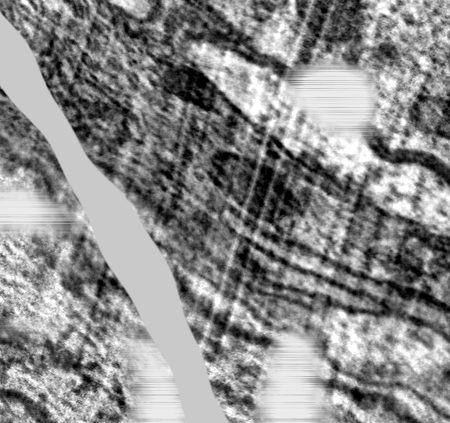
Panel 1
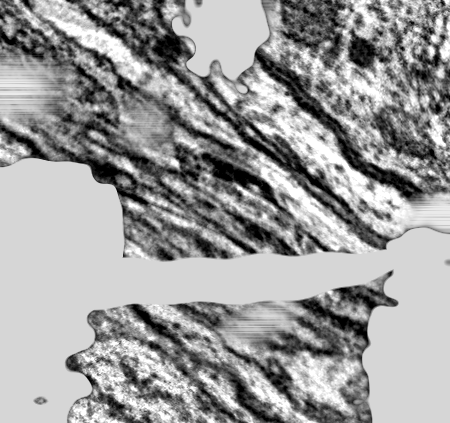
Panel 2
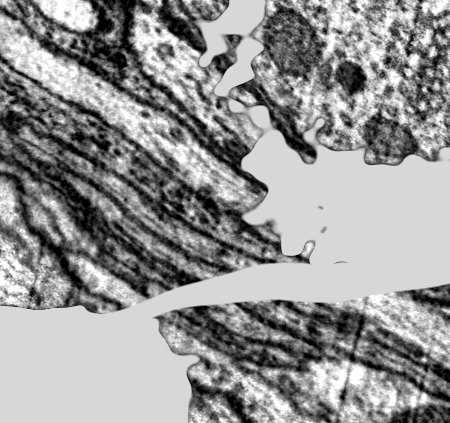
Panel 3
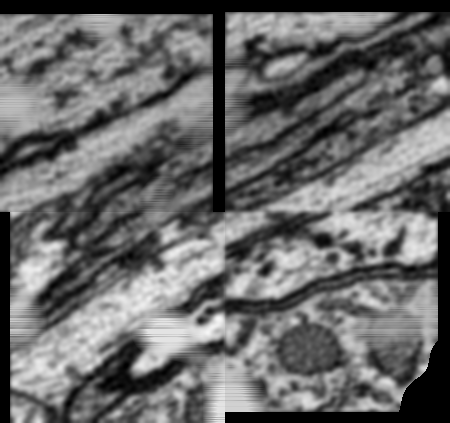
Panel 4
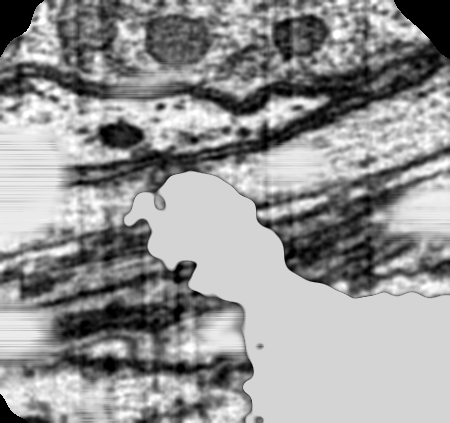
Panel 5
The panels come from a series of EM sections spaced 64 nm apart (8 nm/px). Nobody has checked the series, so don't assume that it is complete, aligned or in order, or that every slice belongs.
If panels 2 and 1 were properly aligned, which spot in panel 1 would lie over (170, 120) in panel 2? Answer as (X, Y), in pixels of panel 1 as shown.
(199, 142)

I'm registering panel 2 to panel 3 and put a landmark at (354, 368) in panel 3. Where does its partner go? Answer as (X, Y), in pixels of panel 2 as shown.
(349, 364)

